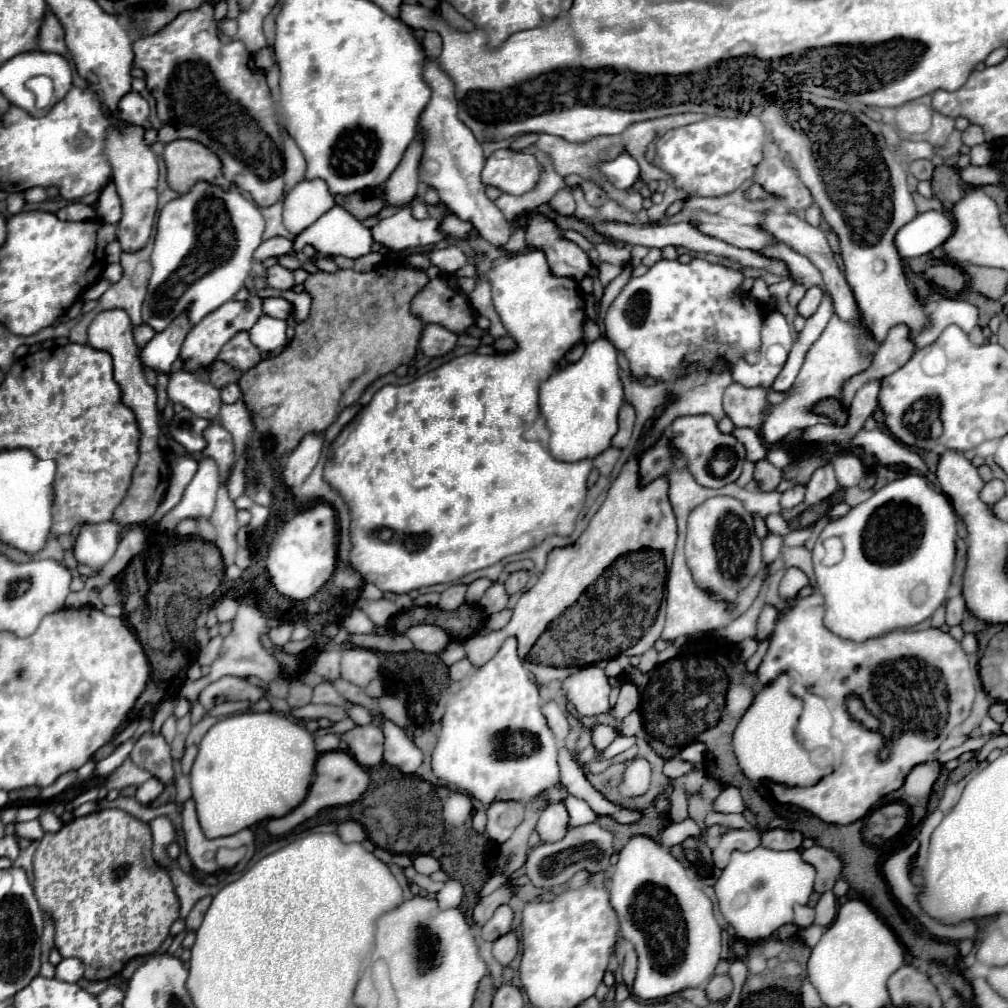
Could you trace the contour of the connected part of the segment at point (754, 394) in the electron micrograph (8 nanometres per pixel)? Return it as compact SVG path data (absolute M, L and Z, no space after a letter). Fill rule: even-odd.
M732 383L724 391L724 413L734 421L736 427L752 427L761 434L762 413L766 407L766 391L746 389L738 383Z

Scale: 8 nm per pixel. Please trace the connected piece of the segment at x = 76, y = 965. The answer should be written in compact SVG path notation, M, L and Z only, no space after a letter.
M62 959L60 965L56 967L56 979L68 981L68 983L78 983L84 977L84 963L80 959Z

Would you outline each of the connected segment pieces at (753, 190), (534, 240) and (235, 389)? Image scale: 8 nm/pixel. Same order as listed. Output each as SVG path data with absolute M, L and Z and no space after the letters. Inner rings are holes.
M754 183L754 185L750 185L748 189L746 189L746 199L750 199L750 201L756 201L756 199L768 199L768 197L774 197L774 195L770 195L762 185L758 185L758 183Z
M532 213L524 225L526 243L546 253L548 265L554 275L570 277L580 283L584 277L598 279L598 267L592 265L586 251L562 235L562 229L542 213Z
M228 383L226 387L220 389L220 395L222 395L224 403L234 403L234 401L238 401L242 397L242 391L240 391L238 383Z

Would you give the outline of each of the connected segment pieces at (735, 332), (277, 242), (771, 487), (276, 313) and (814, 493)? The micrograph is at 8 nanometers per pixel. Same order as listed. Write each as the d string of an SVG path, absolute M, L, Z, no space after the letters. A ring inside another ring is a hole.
M662 259L642 277L632 277L620 295L612 301L604 317L604 335L618 351L624 353L634 377L650 375L656 381L674 381L680 375L694 371L696 367L712 369L716 357L726 357L732 365L738 357L746 357L754 363L758 359L764 305L760 305L750 295L736 293L742 279L742 271L712 265L704 259L692 259L688 265ZM684 359L688 361L688 367L682 367Z
M272 237L268 241L262 241L260 247L254 251L254 259L256 261L264 261L268 257L280 257L280 255L298 255L294 251L294 243L292 239L286 237Z
M764 459L764 461L758 461L758 463L756 463L754 479L756 479L756 483L758 483L758 487L760 487L762 491L776 491L778 483L782 481L782 471L776 469L772 463L768 463L768 461Z
M264 299L262 301L262 309L266 315L276 317L276 319L288 319L290 311L292 311L292 303L286 299Z
M832 465L820 467L820 469L814 471L812 479L806 485L804 503L806 505L816 505L816 503L828 499L834 491L838 491L838 481L836 481L836 475L834 475L834 467Z

